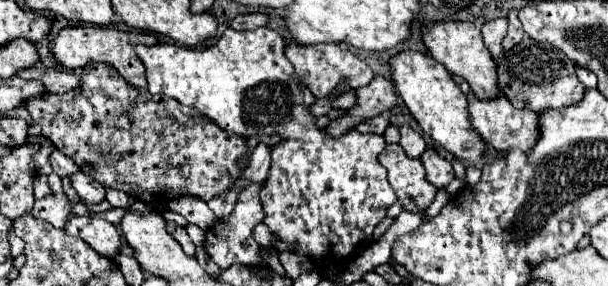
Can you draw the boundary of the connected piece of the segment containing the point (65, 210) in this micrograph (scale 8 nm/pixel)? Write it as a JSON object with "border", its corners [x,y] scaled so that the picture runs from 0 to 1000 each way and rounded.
{"border":[[[86,601],[79,615],[79,629],[82,629],[82,657],[89,664],[89,678],[79,685],[79,692],[59,699],[59,713],[53,727],[53,755],[66,762],[66,769],[72,769],[79,783],[86,783],[89,797],[105,797],[112,755],[118,748],[115,699],[102,671],[102,622],[95,608]]]}

